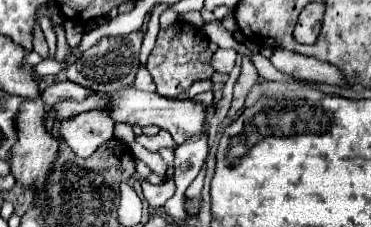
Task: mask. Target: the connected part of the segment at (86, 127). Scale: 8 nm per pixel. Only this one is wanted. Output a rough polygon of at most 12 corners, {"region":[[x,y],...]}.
{"region":[[108,106],[64,120],[60,136],[88,158],[114,132]]}

